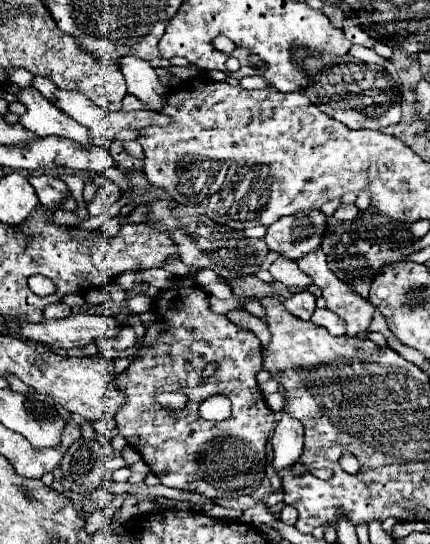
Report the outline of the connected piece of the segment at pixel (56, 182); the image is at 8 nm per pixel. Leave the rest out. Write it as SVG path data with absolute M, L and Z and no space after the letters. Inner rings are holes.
M37 176L29 178L29 184L35 188L35 194L43 206L57 208L63 204L65 196L69 194L69 188L63 180L53 178L53 176Z

